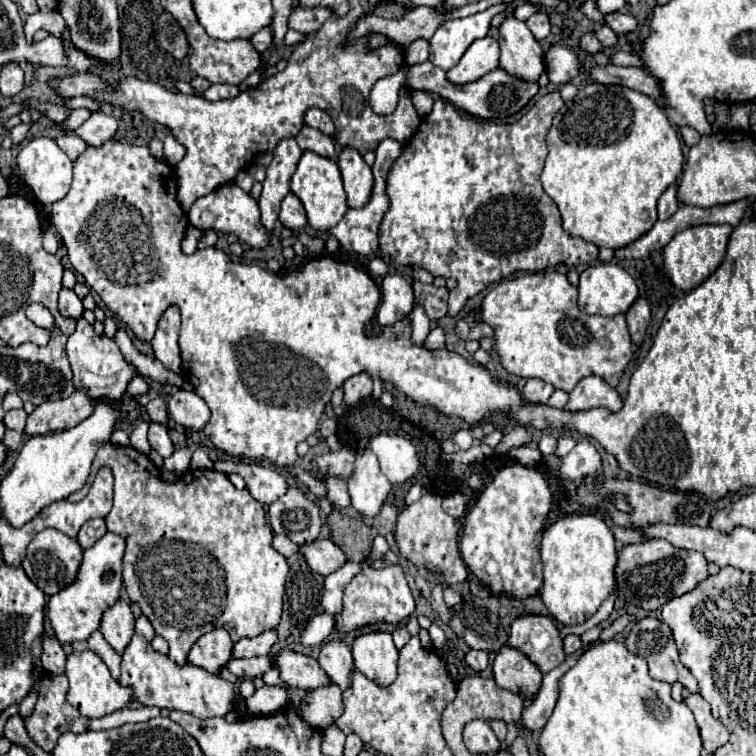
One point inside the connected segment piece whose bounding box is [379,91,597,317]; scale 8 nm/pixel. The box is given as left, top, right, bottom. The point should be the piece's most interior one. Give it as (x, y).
(465, 201)

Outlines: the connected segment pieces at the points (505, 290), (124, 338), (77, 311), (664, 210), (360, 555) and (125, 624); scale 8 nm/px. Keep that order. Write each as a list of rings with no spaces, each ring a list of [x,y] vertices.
[[[533,273],[519,275],[513,279],[501,281],[493,287],[481,303],[483,321],[495,331],[495,353],[501,365],[517,377],[523,379],[541,379],[551,383],[555,389],[571,391],[583,377],[595,375],[601,377],[607,385],[617,387],[627,363],[633,357],[633,347],[623,315],[601,317],[601,315],[583,315],[577,307],[577,287],[573,287],[561,273]]]
[[[123,329],[117,331],[115,343],[121,345],[121,353],[123,353],[125,361],[135,369],[135,373],[137,373],[139,377],[147,377],[147,379],[153,379],[153,381],[167,381],[169,385],[181,387],[183,379],[181,379],[179,375],[175,375],[175,373],[169,373],[157,359],[149,359],[149,357],[141,355],[141,353],[133,347],[129,335],[127,335]]]
[[[61,289],[59,293],[59,313],[63,317],[71,317],[71,319],[81,319],[83,317],[83,303],[81,299],[71,291],[71,289]]]
[[[671,185],[657,201],[657,207],[659,207],[659,219],[665,221],[669,219],[677,209],[679,209],[679,201],[677,201],[677,187]]]
[[[337,509],[327,515],[327,525],[331,529],[331,541],[343,549],[349,563],[359,563],[369,555],[373,537],[377,535],[375,527],[365,525],[361,517],[347,515]]]
[[[119,599],[117,605],[113,605],[113,609],[109,609],[109,613],[105,613],[105,617],[101,619],[99,631],[103,633],[105,641],[121,655],[133,637],[133,629],[135,629],[135,617],[129,605]]]

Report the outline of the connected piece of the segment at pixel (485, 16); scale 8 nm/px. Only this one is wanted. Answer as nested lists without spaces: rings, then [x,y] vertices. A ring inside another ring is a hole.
[[[499,3],[499,5],[493,5],[493,7],[489,7],[487,11],[483,11],[483,13],[477,13],[477,15],[471,15],[471,17],[463,17],[463,19],[451,19],[451,21],[447,21],[447,23],[443,23],[437,31],[435,31],[435,35],[429,39],[429,61],[435,65],[435,67],[439,67],[439,69],[443,69],[443,71],[447,71],[447,69],[451,69],[461,57],[463,57],[463,53],[467,51],[467,47],[475,41],[475,39],[483,39],[485,35],[487,35],[487,31],[489,31],[489,23],[491,23],[491,19],[497,15],[497,13],[505,13],[505,11],[513,11],[513,15],[519,19],[519,21],[527,21],[535,11],[539,11],[539,7],[533,7],[533,5],[529,5],[529,3],[525,3],[525,5],[511,5],[511,3]]]

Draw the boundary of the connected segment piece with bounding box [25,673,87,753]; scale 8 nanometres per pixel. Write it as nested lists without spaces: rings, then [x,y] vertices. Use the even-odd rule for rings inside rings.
[[[43,675],[41,677],[41,687],[39,687],[39,699],[37,699],[37,705],[31,713],[31,717],[25,719],[25,727],[27,727],[27,733],[31,735],[31,739],[47,753],[53,753],[55,745],[57,745],[57,739],[63,735],[63,733],[83,733],[87,731],[87,719],[75,709],[69,705],[67,701],[67,677],[65,675]]]

